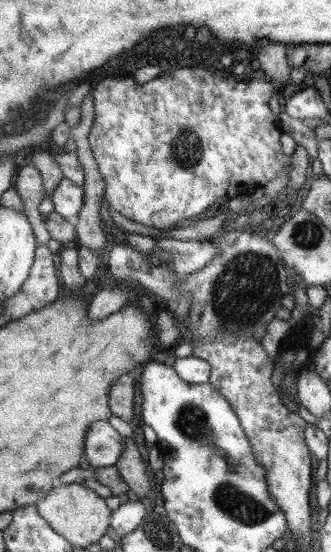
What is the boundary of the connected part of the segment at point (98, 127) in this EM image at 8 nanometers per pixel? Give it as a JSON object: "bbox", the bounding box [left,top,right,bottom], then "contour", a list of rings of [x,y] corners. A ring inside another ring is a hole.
{"bbox":[87,66,310,234],"contour":[[[192,66],[192,68],[178,68],[178,70],[170,70],[164,76],[158,76],[154,80],[144,82],[144,84],[136,84],[131,78],[113,79],[106,78],[96,84],[92,90],[92,101],[94,101],[93,121],[90,130],[87,134],[87,141],[89,142],[90,150],[92,151],[98,174],[102,176],[102,182],[105,185],[104,200],[111,209],[116,210],[124,216],[138,222],[144,226],[160,229],[164,234],[170,229],[174,229],[176,222],[180,218],[188,218],[188,216],[196,216],[198,212],[202,212],[208,204],[217,202],[217,200],[224,201],[231,196],[250,195],[256,188],[263,187],[270,180],[274,180],[278,173],[282,173],[284,169],[288,169],[288,182],[286,182],[283,189],[286,193],[296,193],[298,190],[305,189],[309,183],[309,167],[310,158],[306,153],[304,147],[296,144],[293,152],[288,155],[281,150],[279,143],[279,136],[282,134],[279,120],[272,115],[268,101],[272,97],[272,82],[268,81],[266,77],[260,80],[248,80],[244,83],[235,76],[230,78],[222,78],[222,76],[214,76],[210,74],[206,68],[202,66]]]}

